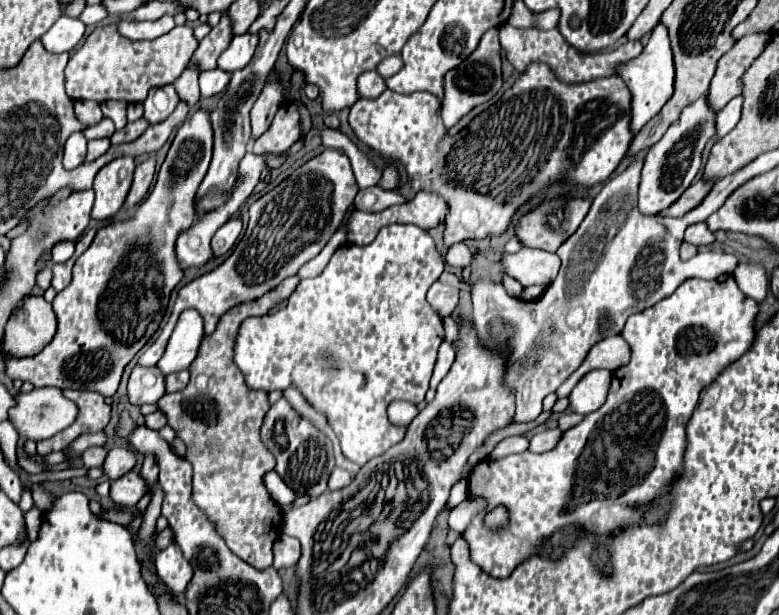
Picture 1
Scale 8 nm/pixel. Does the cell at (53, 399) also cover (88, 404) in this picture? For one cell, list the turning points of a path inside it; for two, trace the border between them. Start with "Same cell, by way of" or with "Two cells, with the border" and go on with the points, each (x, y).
Two cells, with the border (36, 442), (50, 439), (53, 435), (70, 427), (75, 422), (75, 419), (77, 419), (77, 404), (72, 399), (65, 397), (64, 390)

